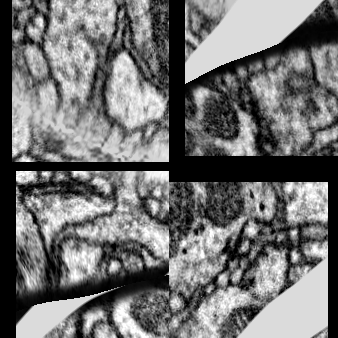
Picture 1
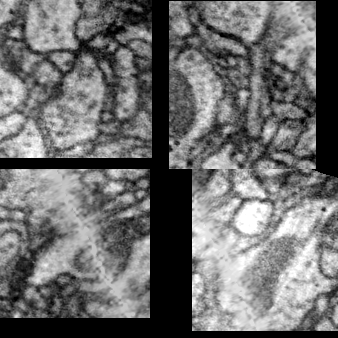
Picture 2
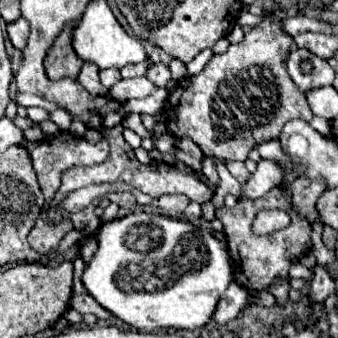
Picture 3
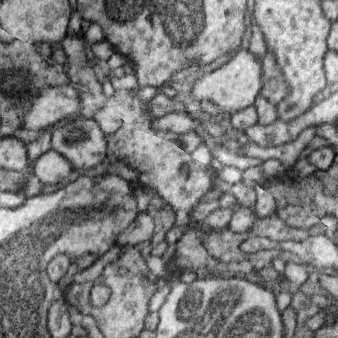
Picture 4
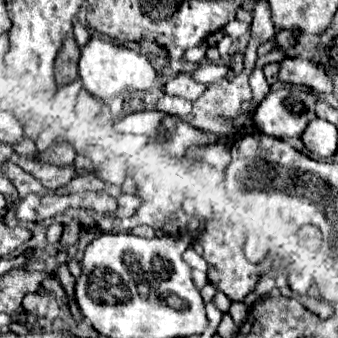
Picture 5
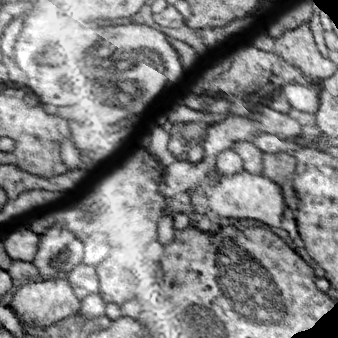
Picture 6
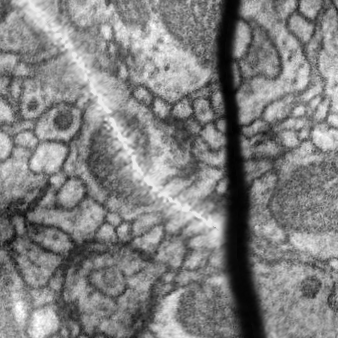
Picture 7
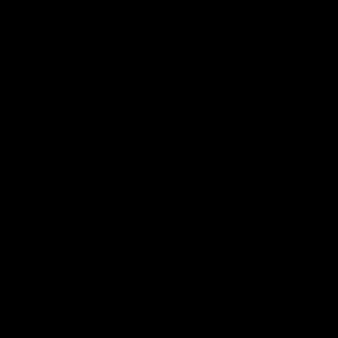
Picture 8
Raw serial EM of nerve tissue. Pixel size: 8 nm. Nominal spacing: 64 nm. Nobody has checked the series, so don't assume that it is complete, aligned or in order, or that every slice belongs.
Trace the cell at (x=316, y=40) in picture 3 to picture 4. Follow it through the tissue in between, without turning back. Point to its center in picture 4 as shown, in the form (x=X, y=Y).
(x=90, y=103)

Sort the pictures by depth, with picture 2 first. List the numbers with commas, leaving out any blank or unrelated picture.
2, 5, 4, 6, 1, 3, 7

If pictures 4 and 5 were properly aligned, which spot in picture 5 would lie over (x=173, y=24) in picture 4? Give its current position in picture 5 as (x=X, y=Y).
(x=163, y=8)

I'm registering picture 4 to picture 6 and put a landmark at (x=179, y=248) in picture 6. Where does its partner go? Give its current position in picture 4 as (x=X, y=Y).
(x=154, y=77)

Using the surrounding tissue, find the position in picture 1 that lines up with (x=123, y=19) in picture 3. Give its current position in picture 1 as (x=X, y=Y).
(x=142, y=64)

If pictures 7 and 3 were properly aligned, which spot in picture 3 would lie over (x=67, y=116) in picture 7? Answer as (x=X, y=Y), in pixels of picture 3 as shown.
(x=302, y=59)

